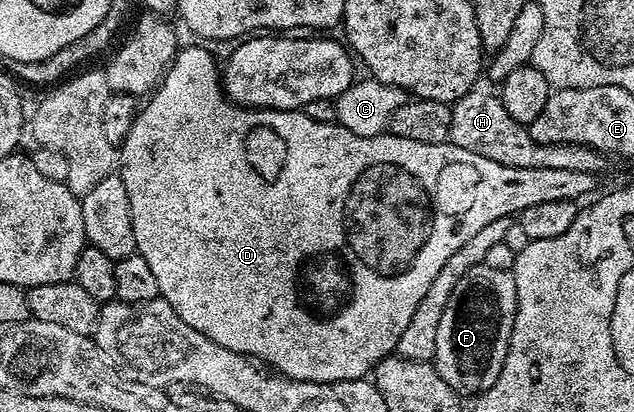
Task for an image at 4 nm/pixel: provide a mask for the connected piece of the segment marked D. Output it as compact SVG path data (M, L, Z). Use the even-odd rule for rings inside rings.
M195 45L199 46L187 46L184 50L182 47L176 53L175 59L167 67L167 73L163 75L162 82L155 87L150 97L144 101L148 102L144 104L143 108L141 106L138 113L134 115L132 126L117 150L117 173L119 179L125 184L125 192L129 196L129 208L133 216L135 249L145 260L145 264L149 264L149 269L153 271L153 276L157 279L159 297L164 298L171 305L173 312L177 316L181 316L181 320L185 320L185 324L189 324L189 328L197 328L199 334L209 336L209 340L221 344L221 348L229 348L238 354L246 354L258 360L262 365L274 370L275 373L284 374L287 378L301 380L302 382L330 384L341 380L368 377L382 358L396 353L395 345L397 340L401 340L401 332L405 332L405 328L409 325L409 320L413 317L413 310L417 308L419 303L419 296L427 291L429 284L433 284L433 279L436 278L437 272L441 272L445 260L449 260L449 256L453 256L453 252L457 252L457 248L461 248L461 244L465 244L465 240L469 240L476 232L481 232L481 228L493 224L493 220L518 216L525 208L529 208L533 204L545 204L548 200L579 202L583 200L586 194L592 193L591 195L594 195L596 193L595 182L597 182L597 178L596 175L589 172L569 172L569 168L509 168L509 164L497 164L497 160L485 160L485 156L477 156L477 152L465 152L465 148L457 148L451 145L450 141L423 144L417 140L398 138L390 132L381 133L376 138L366 138L365 136L357 136L353 132L349 132L345 127L336 124L334 121L318 122L317 119L310 118L307 112L303 110L256 110L249 106L237 106L223 92L221 70L217 62L215 66L214 56L203 47L206 45Z

